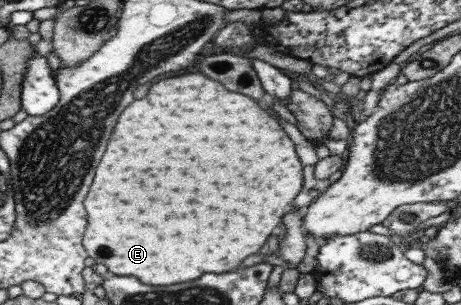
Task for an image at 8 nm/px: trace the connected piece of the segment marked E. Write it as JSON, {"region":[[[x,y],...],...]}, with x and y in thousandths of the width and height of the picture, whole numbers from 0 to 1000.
{"region":[[[432,239],[349,259],[336,279],[328,279],[328,292],[310,325],[284,331],[245,416],[232,489],[206,554],[206,580],[193,613],[193,633],[180,652],[180,679],[189,692],[189,751],[176,787],[180,816],[206,862],[228,869],[234,898],[289,902],[310,934],[375,934],[375,928],[419,921],[440,895],[488,895],[514,875],[536,836],[562,823],[562,810],[588,770],[592,744],[610,725],[618,679],[636,659],[636,646],[653,620],[653,587],[657,587],[653,561],[657,554],[649,541],[640,482],[627,462],[627,449],[610,430],[605,403],[588,390],[570,357],[562,357],[557,338],[549,338],[540,318],[523,305],[501,305],[484,292],[471,266],[458,266]]]}

